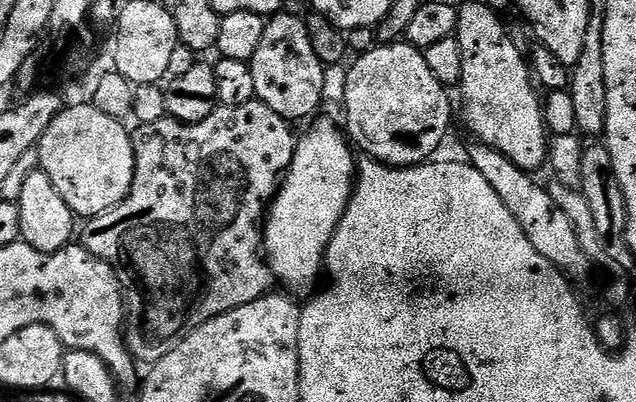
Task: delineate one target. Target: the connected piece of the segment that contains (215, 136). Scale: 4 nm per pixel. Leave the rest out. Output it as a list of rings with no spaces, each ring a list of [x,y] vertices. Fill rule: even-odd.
[[[253,98],[244,104],[218,106],[210,114],[210,118],[202,118],[202,122],[184,124],[180,120],[165,118],[162,122],[139,125],[135,129],[137,132],[131,133],[136,159],[136,177],[132,188],[118,207],[111,208],[109,212],[104,212],[100,216],[93,216],[87,221],[88,233],[85,234],[84,240],[82,239],[82,244],[95,254],[97,260],[107,260],[120,270],[132,267],[132,276],[137,280],[137,284],[127,285],[126,288],[126,343],[137,361],[145,360],[145,365],[148,366],[156,364],[162,358],[166,358],[170,350],[174,350],[182,341],[190,338],[190,334],[194,334],[198,326],[238,306],[246,306],[273,291],[272,265],[268,263],[264,251],[264,225],[268,209],[275,200],[276,193],[280,191],[280,185],[296,156],[298,136],[297,133],[292,133],[292,128],[293,125],[278,114],[274,114],[270,106]]]

